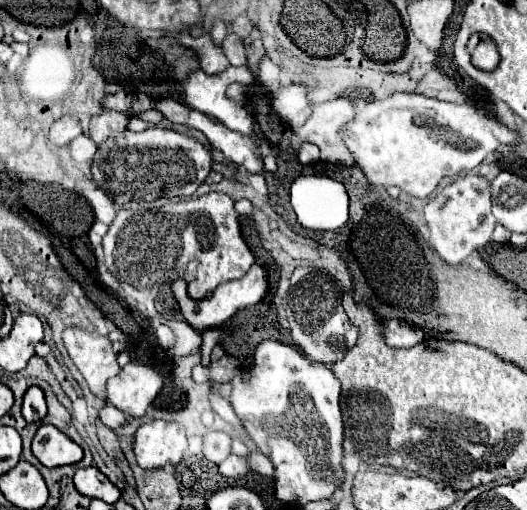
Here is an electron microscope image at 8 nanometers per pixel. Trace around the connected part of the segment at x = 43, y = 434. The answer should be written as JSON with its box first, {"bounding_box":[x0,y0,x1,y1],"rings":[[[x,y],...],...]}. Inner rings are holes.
{"bounding_box":[32,425,82,467],"rings":[[[40,425],[32,439],[32,453],[44,467],[60,467],[82,461],[82,447],[54,425]]]}

